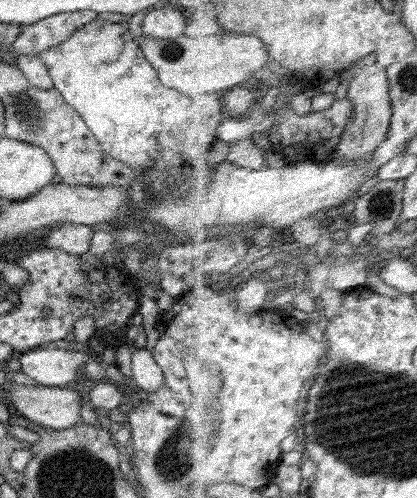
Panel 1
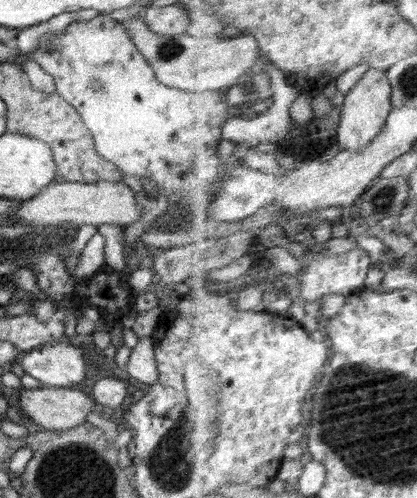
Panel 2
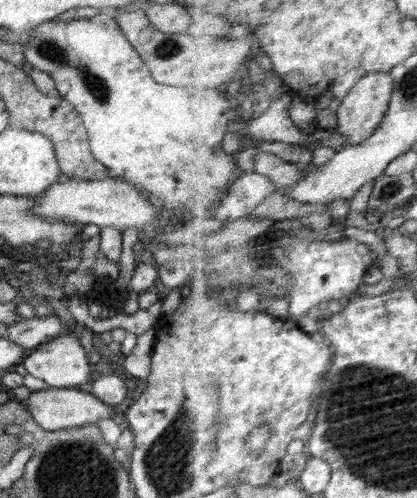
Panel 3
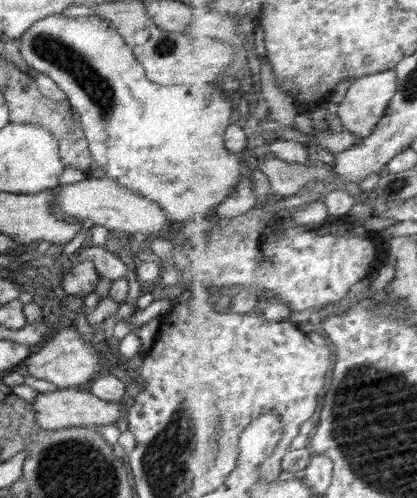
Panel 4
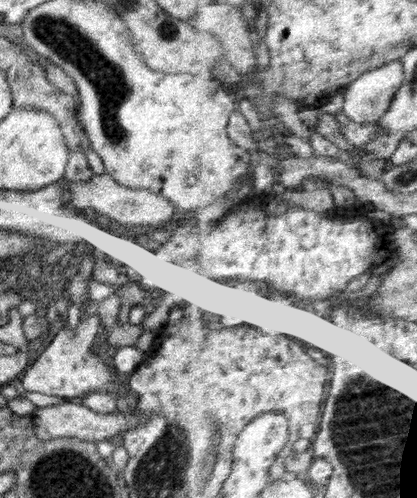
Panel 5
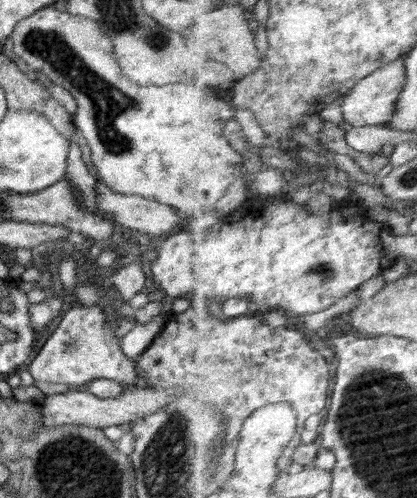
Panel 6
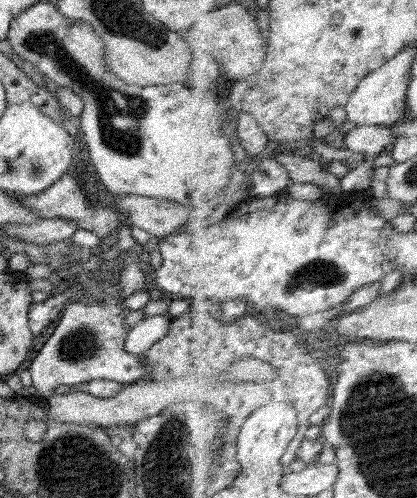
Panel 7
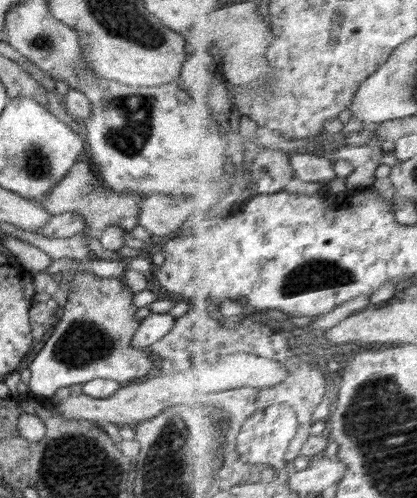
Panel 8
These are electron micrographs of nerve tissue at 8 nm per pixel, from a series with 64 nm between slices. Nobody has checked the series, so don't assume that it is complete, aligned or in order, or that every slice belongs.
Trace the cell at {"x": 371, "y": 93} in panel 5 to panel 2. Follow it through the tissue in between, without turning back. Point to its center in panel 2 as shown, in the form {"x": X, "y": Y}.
{"x": 369, "y": 104}

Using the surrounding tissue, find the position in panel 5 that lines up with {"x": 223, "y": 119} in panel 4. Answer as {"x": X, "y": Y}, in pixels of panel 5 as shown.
{"x": 226, "y": 112}

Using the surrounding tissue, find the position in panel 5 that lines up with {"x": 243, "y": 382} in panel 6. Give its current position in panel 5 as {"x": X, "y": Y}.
{"x": 239, "y": 391}

